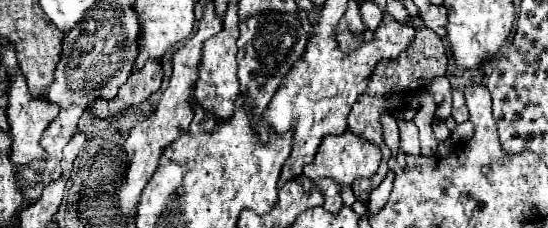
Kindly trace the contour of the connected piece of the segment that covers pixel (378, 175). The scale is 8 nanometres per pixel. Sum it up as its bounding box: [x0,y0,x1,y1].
[351,156,389,202]

